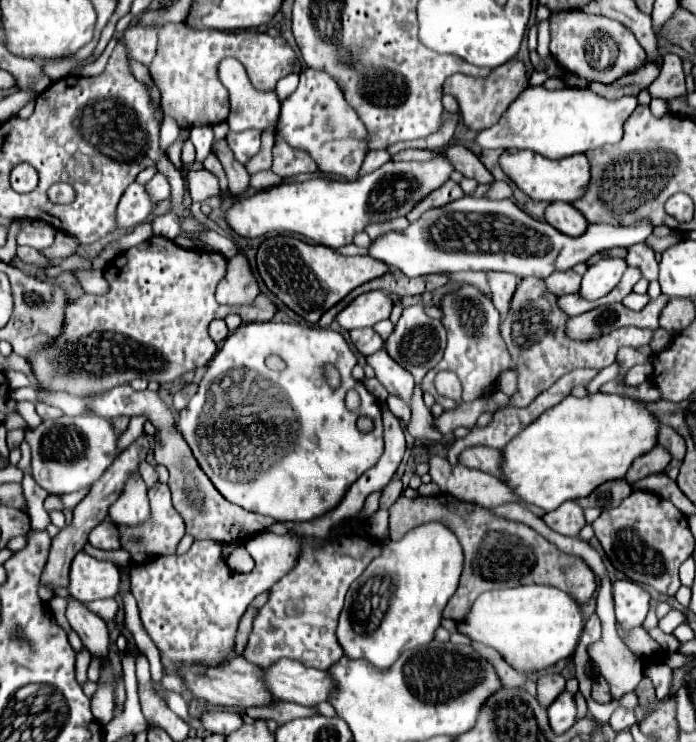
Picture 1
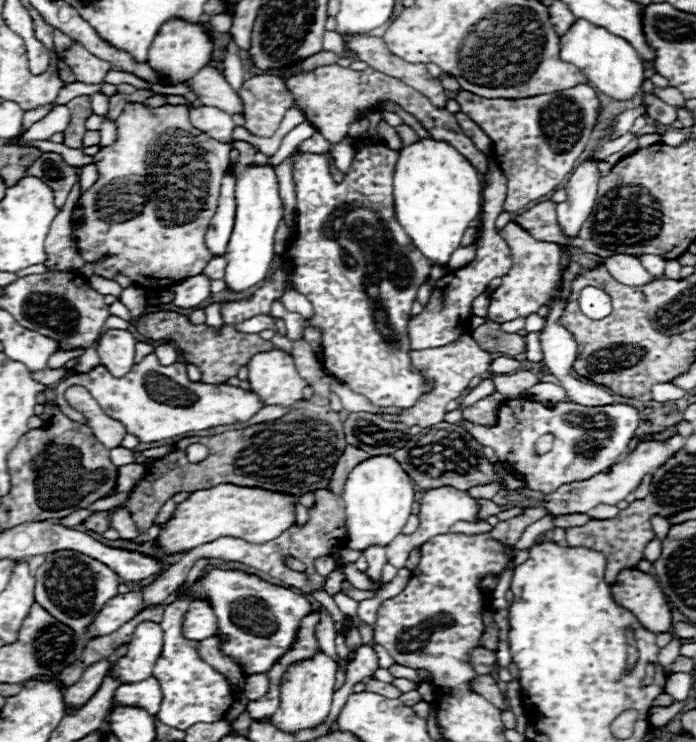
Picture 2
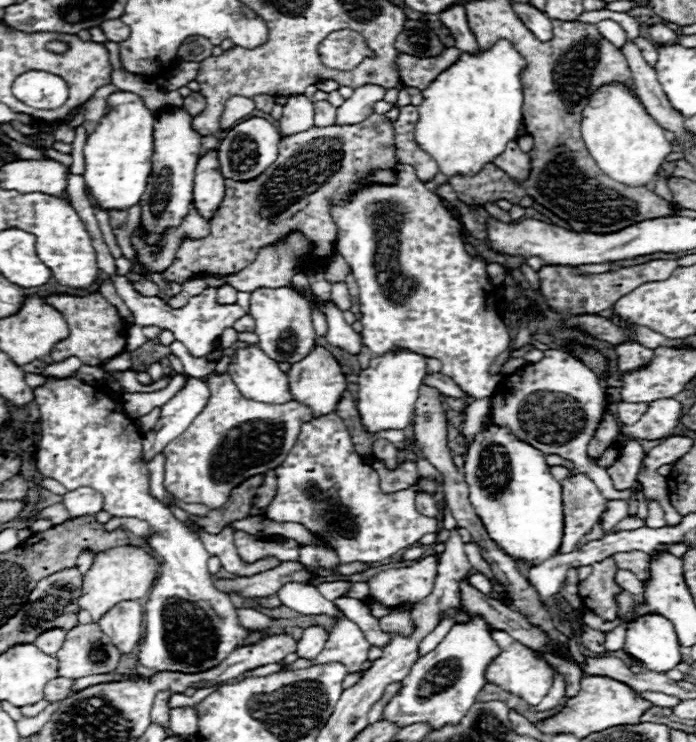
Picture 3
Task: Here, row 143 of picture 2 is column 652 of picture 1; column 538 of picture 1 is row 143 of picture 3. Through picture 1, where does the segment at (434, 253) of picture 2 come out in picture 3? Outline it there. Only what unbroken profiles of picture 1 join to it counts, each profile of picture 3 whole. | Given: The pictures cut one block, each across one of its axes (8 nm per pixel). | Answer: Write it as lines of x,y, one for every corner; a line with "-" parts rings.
498,42
492,50
480,52
476,56
462,54
436,82
432,82
422,94
424,100
418,106
418,124
416,124
416,144
430,154
436,164
438,172
452,178
456,174
474,176
482,170
484,164
492,162
496,156
500,156
508,142
512,142
518,134
518,128
522,124
522,84
520,84
520,72
526,66
524,58
514,50
510,42

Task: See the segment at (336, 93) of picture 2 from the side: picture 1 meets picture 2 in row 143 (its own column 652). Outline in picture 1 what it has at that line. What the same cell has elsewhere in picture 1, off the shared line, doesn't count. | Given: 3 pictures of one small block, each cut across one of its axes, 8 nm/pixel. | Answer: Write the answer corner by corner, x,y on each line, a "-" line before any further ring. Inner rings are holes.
540,278
520,280
514,292
514,298
510,302
510,312
502,322
502,338
508,346
508,352
518,372
518,390
512,396
508,396
508,406
516,406
516,408
528,406
534,400
534,396
538,396
538,392
544,392
546,388
550,388
550,384
554,384
566,372
576,368
602,370
614,362
618,348
622,346
640,348
650,344
654,336
654,330
626,326
598,340
576,342
566,336
566,318
568,316
556,304
556,296
546,292
544,280
-
656,444
650,452
638,456
638,460
634,460
634,464
630,466
630,470
626,474
626,480
632,484
652,472
662,472
670,464
670,460
672,460
672,456
666,452
666,448
662,448
662,444

